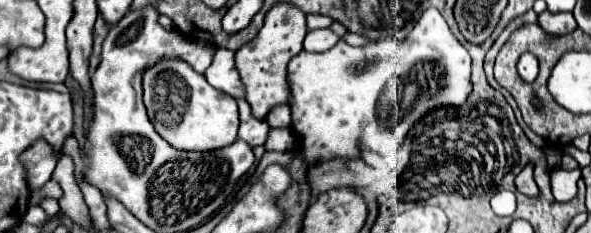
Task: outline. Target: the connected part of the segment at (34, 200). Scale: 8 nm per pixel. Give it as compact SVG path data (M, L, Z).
M48 181L40 190L34 190L32 192L32 198L29 198L29 205L34 206L34 204L38 204L38 200L40 198L44 198L44 196L50 196L50 198L62 198L62 189L59 184L54 181Z

